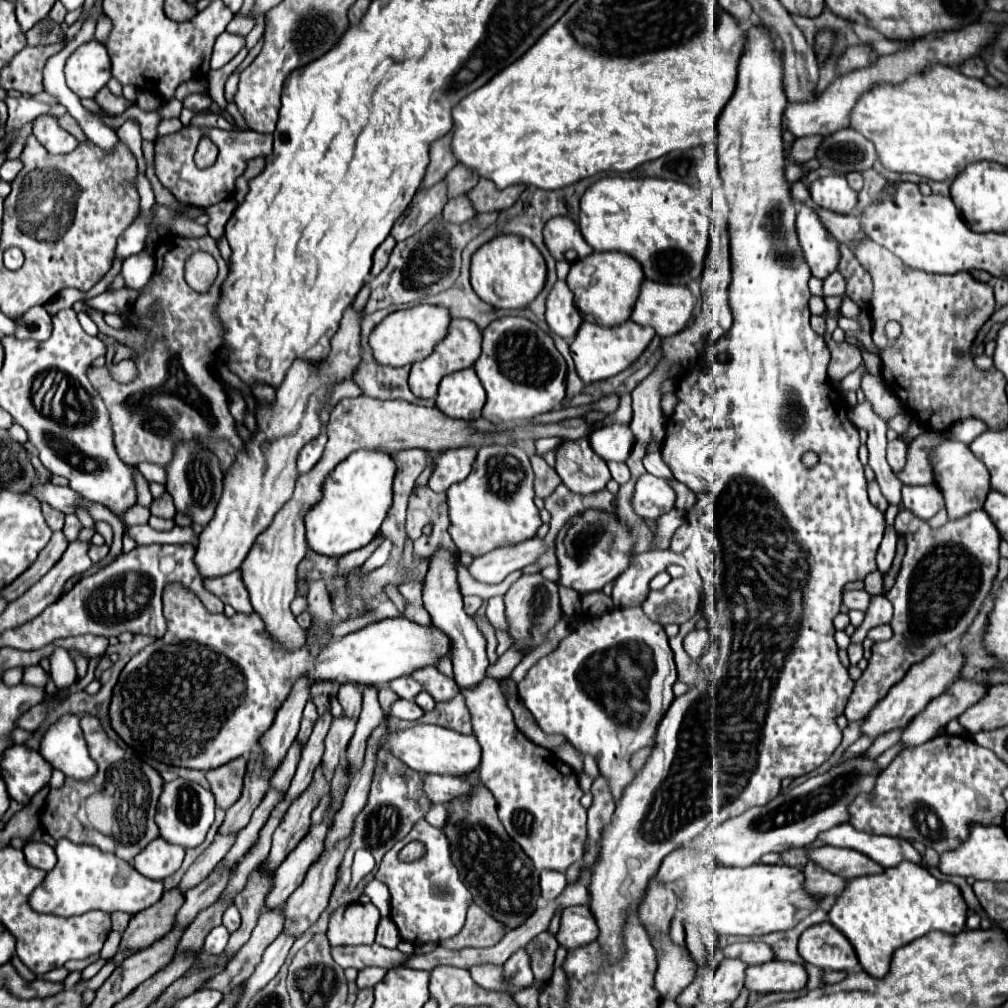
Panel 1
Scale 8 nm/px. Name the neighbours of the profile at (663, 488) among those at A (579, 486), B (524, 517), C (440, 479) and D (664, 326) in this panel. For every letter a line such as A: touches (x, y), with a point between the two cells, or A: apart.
A: apart
B: apart
C: apart
D: apart

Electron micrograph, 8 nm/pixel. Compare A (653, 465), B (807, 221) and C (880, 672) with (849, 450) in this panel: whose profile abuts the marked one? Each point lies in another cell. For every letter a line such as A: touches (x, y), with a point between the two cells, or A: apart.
A: touches (667, 465)
B: touches (799, 243)
C: touches (848, 698)

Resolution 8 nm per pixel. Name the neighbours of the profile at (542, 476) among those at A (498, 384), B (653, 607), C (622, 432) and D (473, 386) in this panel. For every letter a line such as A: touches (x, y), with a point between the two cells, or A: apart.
A: apart
B: apart
C: apart
D: apart

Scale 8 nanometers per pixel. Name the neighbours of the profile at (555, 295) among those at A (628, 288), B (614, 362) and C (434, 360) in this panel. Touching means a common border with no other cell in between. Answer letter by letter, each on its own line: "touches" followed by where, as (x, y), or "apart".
A: touches (573, 300)
B: touches (576, 332)
C: apart

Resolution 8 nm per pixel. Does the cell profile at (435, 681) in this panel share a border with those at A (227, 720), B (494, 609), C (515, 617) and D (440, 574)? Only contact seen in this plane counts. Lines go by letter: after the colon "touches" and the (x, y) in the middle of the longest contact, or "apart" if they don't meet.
A: touches (421, 668)
B: apart
C: apart
D: touches (456, 682)

